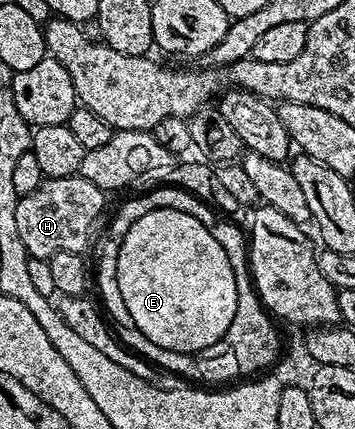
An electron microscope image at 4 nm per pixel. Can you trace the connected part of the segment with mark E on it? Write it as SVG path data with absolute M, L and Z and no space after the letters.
M158 208L147 212L145 218L137 218L133 222L133 226L124 231L121 250L117 258L117 286L121 286L121 298L129 310L129 318L133 318L137 330L141 330L141 334L145 334L145 338L149 338L149 342L170 352L200 352L213 346L213 342L221 339L225 330L229 330L229 326L233 322L233 314L237 314L237 282L233 278L233 266L229 266L229 260L225 258L225 250L221 250L217 238L213 238L213 234L209 234L209 230L205 230L205 226L201 226L201 222L197 222L197 218L193 214L185 214L181 210Z

